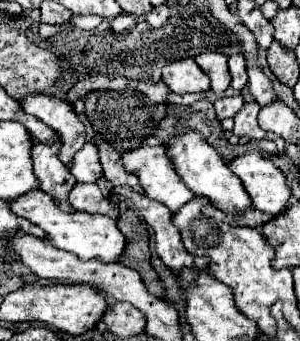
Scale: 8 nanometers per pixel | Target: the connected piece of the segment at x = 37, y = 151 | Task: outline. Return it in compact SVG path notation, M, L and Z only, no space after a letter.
M55 135L55 141L51 145L45 145L45 143L31 139L33 173L39 181L39 189L49 193L59 209L69 211L71 207L69 207L69 201L67 201L67 193L71 191L71 187L77 181L69 173L69 169L59 161L59 157L57 157L59 147L61 147L61 141L59 141L57 135Z

